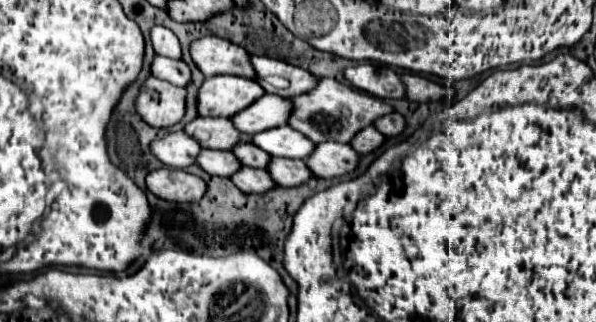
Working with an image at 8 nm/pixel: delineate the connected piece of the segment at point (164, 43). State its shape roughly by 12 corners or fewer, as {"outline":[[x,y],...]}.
{"outline":[[167,27],[151,29],[157,55],[181,59],[179,39]]}

